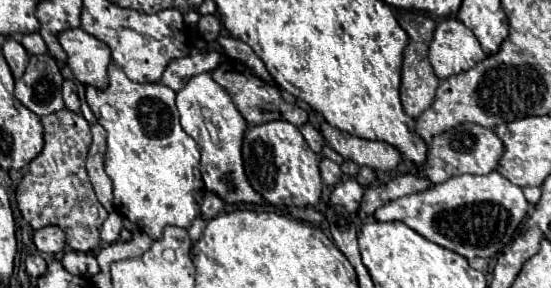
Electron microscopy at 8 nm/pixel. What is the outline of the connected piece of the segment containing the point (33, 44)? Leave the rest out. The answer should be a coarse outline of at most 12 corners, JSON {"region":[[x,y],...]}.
{"region":[[25,34],[21,44],[29,54],[45,54],[39,34]]}

